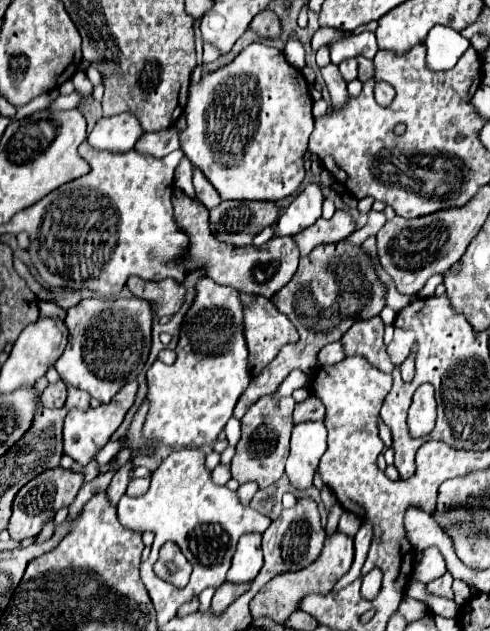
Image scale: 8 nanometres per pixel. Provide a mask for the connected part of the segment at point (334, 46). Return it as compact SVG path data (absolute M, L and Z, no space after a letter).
M370 31L352 35L350 39L342 39L338 43L330 43L330 58L332 63L342 63L344 59L356 57L356 55L364 55L368 59L372 59L378 51L378 43L376 43L376 35Z

